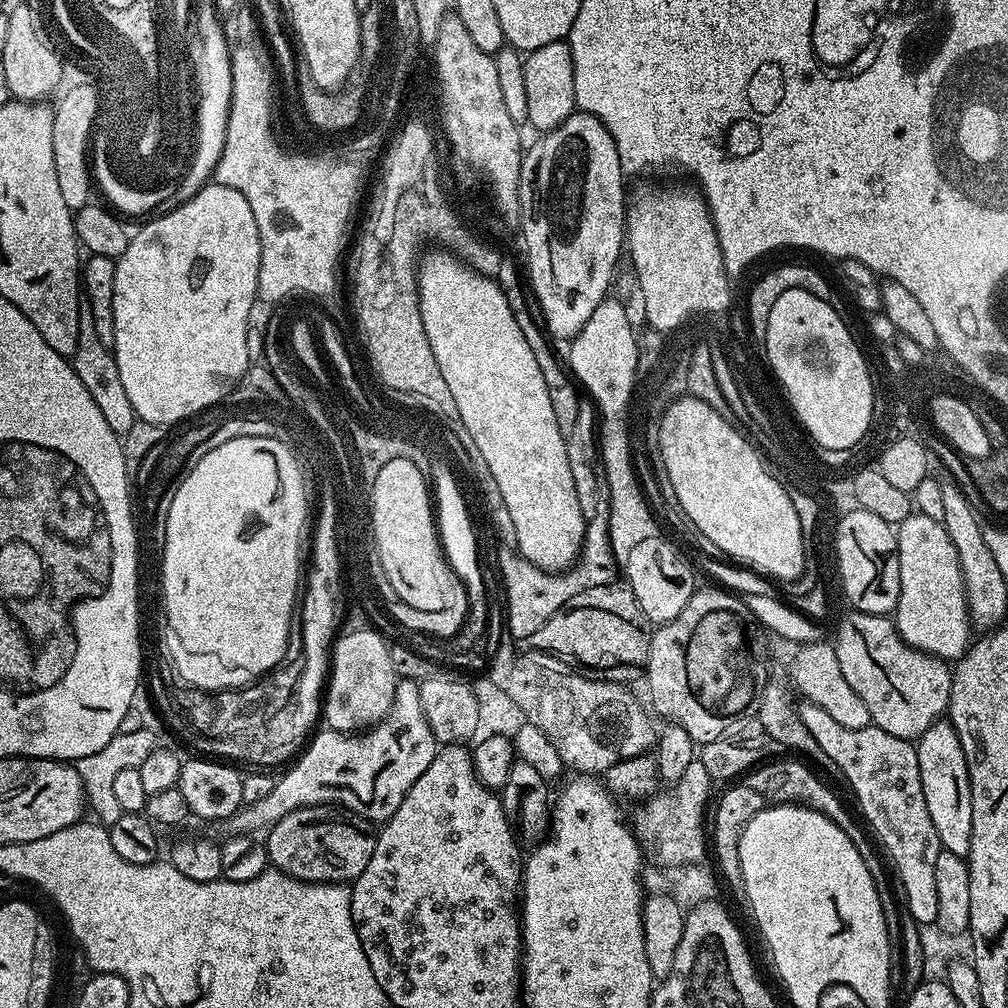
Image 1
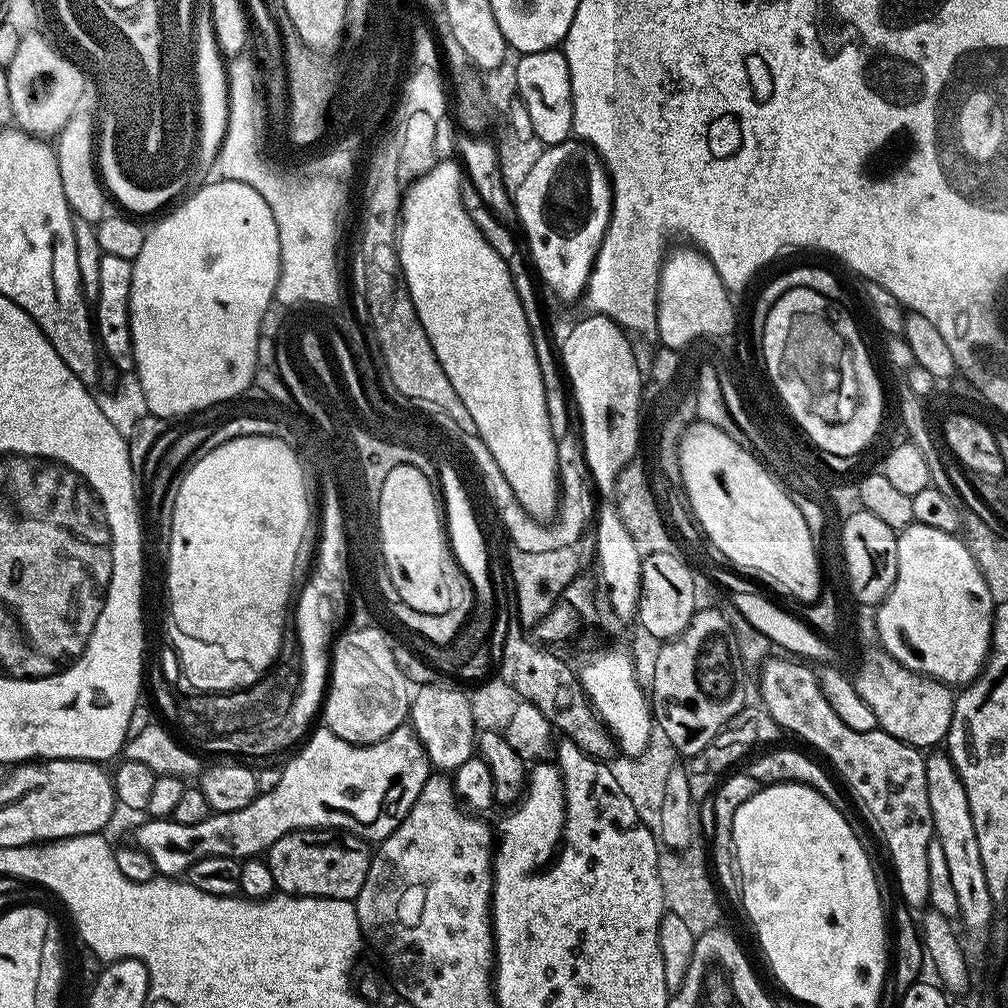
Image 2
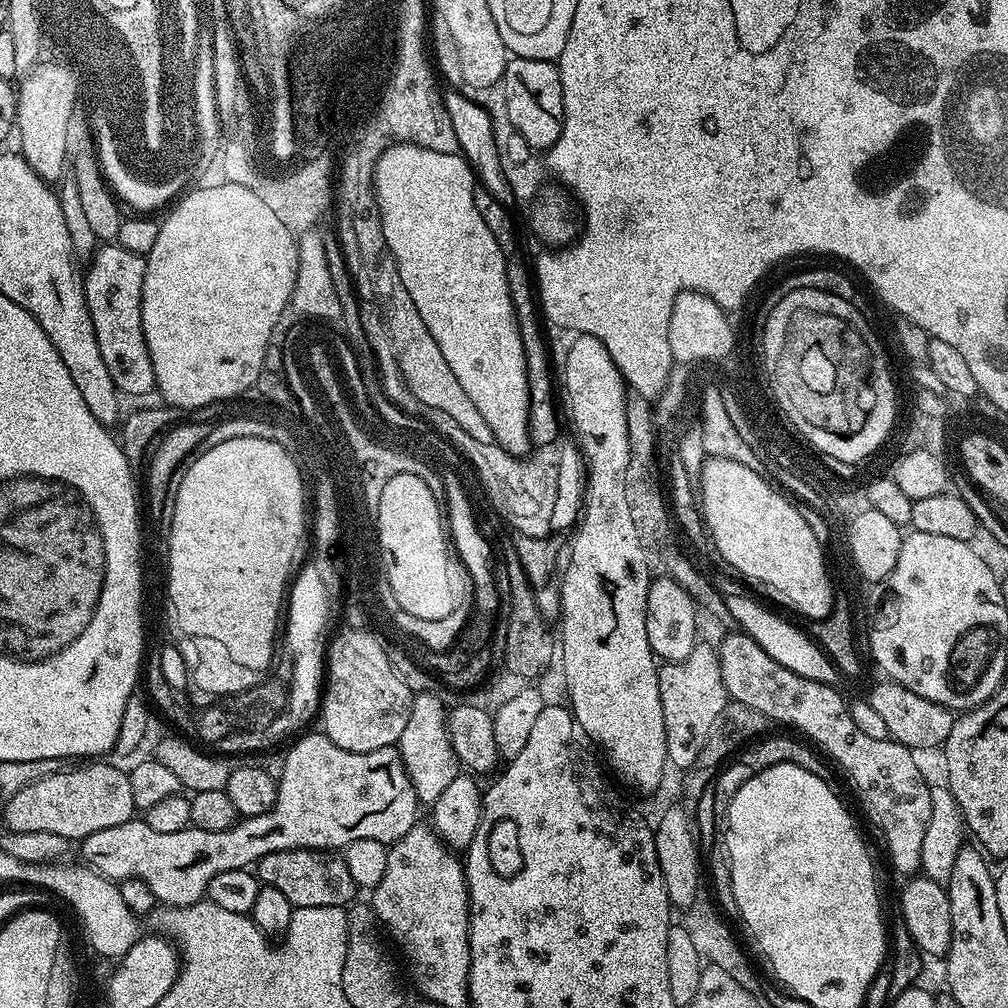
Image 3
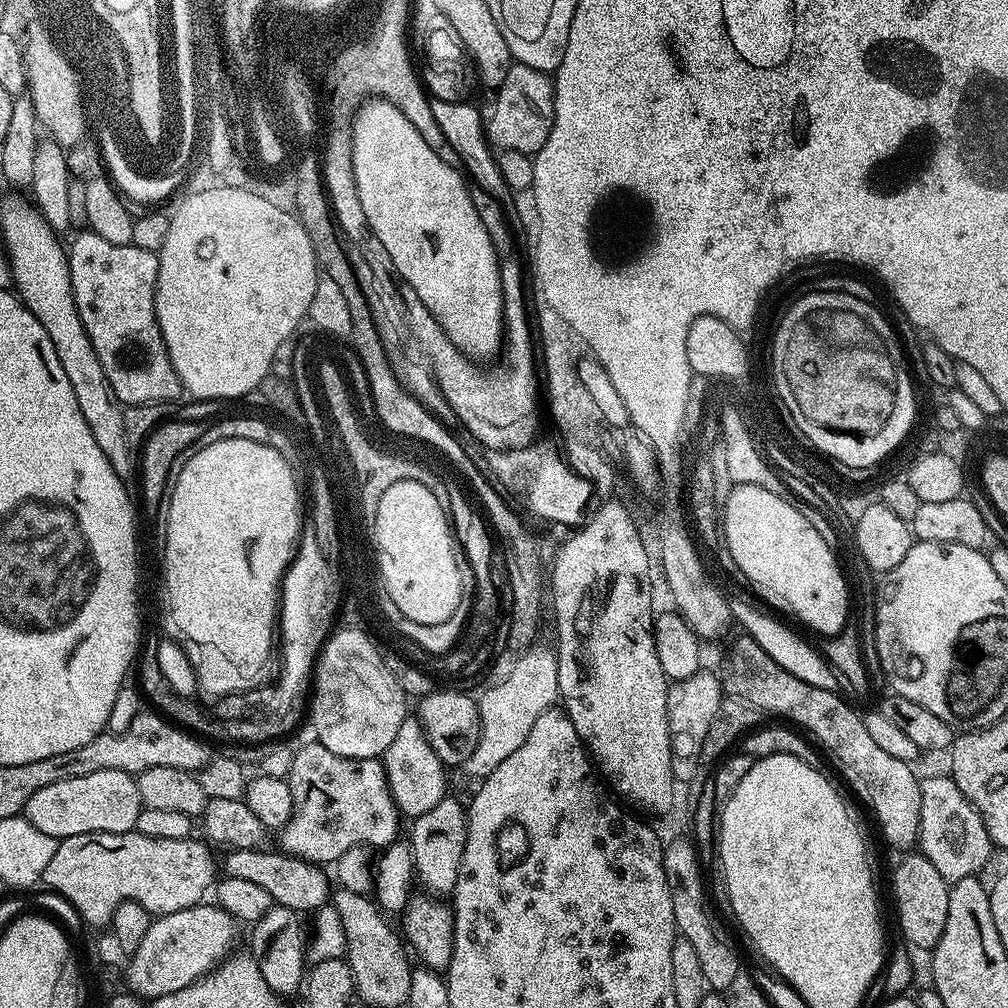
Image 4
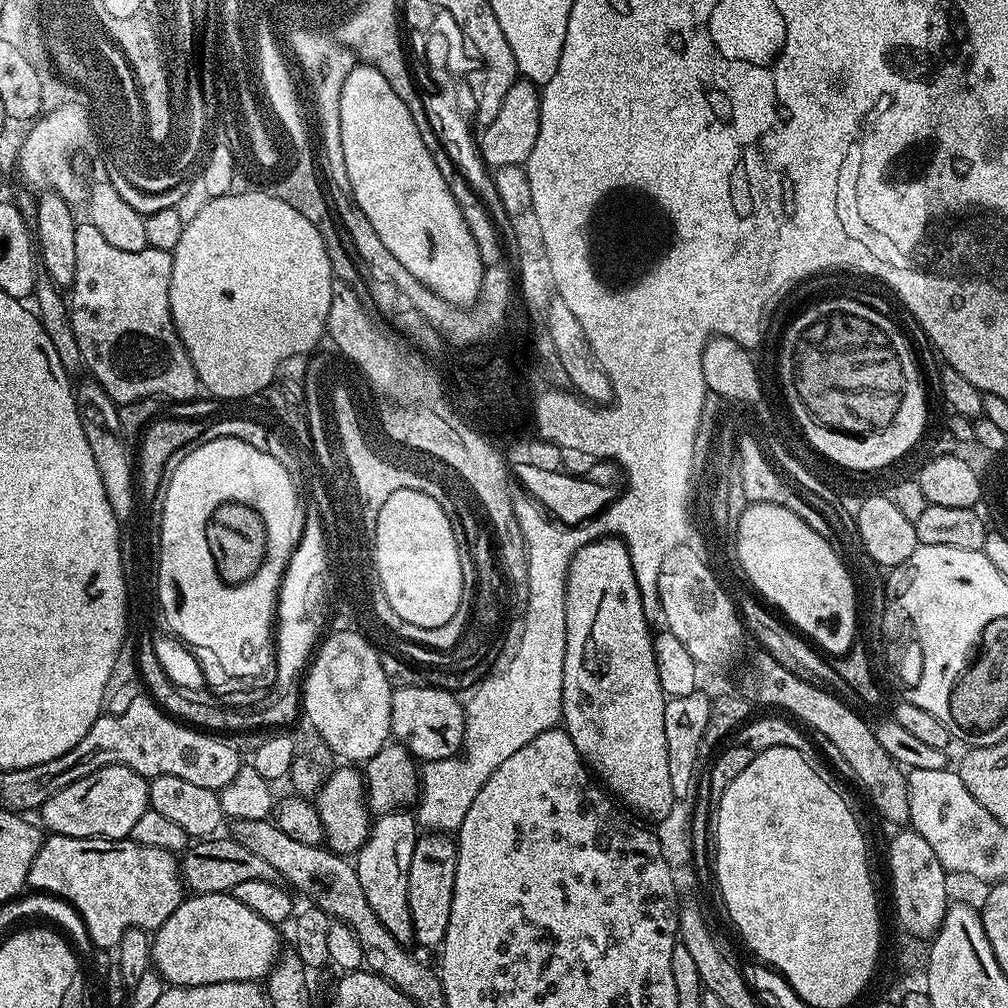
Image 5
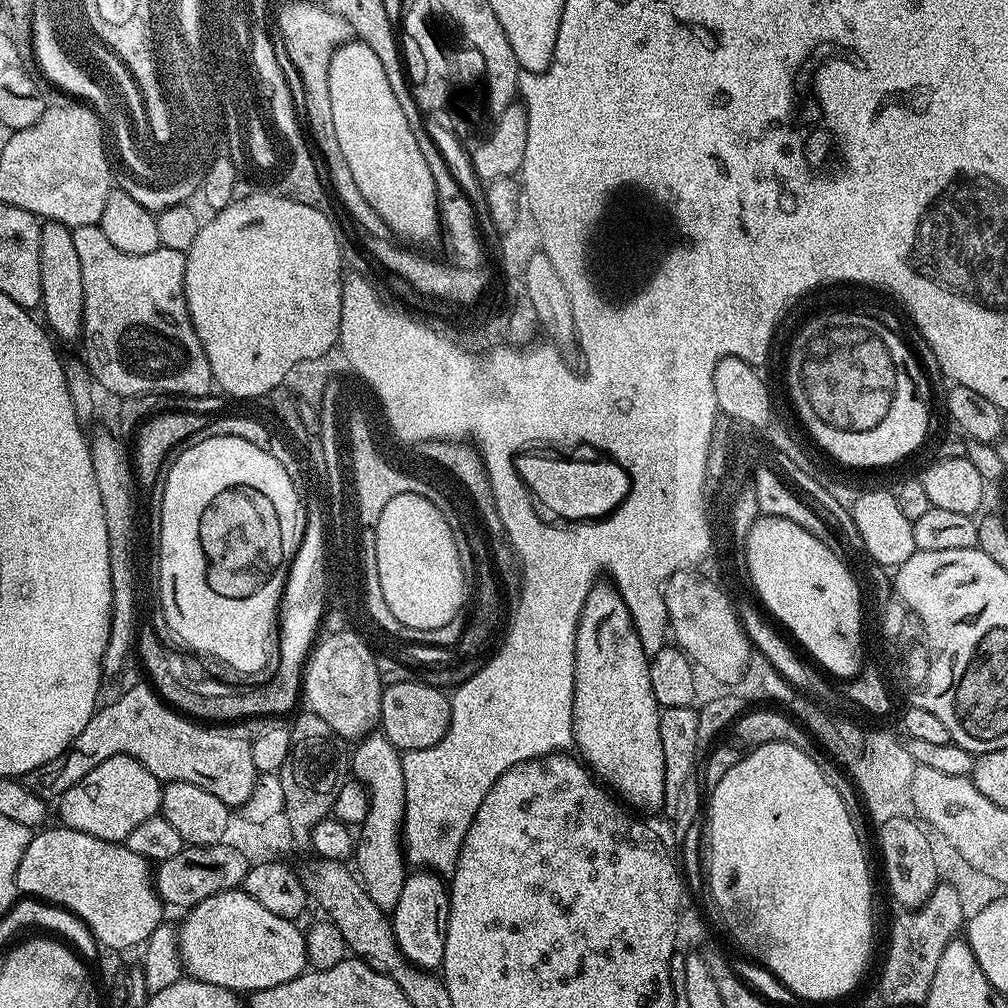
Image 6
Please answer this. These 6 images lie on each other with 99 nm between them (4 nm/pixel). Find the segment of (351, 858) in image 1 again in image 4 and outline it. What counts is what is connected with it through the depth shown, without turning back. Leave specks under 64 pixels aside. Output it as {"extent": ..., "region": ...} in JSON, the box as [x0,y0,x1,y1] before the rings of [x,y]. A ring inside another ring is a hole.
{"extent":[222,847,330,914],"region":[[[265,847],[237,848],[229,851],[225,860],[222,860],[222,872],[224,876],[243,878],[262,886],[270,893],[273,905],[281,908],[289,908],[297,914],[315,913],[325,907],[330,900],[328,890],[328,876],[319,864],[310,864],[299,857],[283,854],[279,851],[266,852]]]}

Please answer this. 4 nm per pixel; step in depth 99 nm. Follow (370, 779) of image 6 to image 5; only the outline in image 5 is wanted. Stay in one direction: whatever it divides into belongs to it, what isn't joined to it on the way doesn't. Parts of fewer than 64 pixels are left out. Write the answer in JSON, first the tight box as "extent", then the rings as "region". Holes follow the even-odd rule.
{"extent":[354,810,418,948],"region":[[[397,810],[379,815],[369,829],[368,840],[354,858],[366,900],[386,930],[405,948],[415,943],[409,906],[409,872],[417,835],[418,822],[413,813]]]}

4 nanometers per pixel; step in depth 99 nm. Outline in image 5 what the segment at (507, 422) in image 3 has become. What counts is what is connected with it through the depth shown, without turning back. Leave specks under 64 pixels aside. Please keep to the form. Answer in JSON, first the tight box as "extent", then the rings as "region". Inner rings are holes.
{"extent":[338,62,485,305],"region":[[[360,62],[346,75],[338,123],[350,195],[360,212],[366,214],[370,226],[374,226],[378,238],[382,238],[382,246],[386,246],[386,250],[434,294],[452,304],[471,305],[484,289],[485,265],[478,254],[478,246],[464,221],[463,210],[442,178],[430,150],[422,142],[413,115],[379,70]]]}

